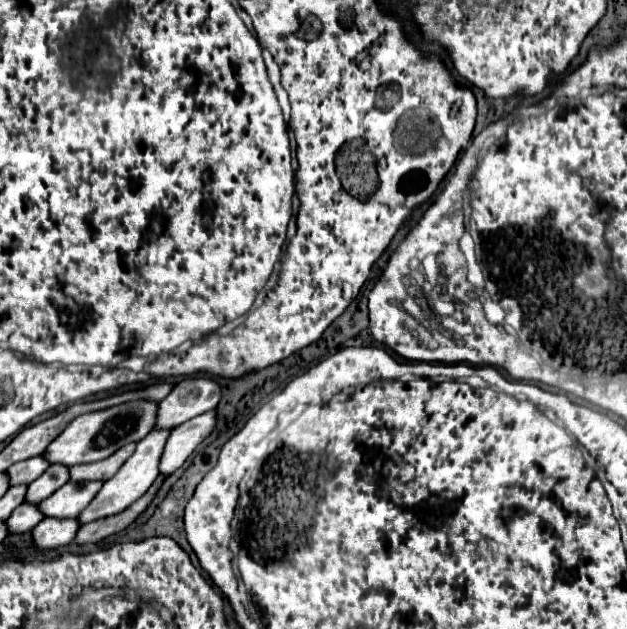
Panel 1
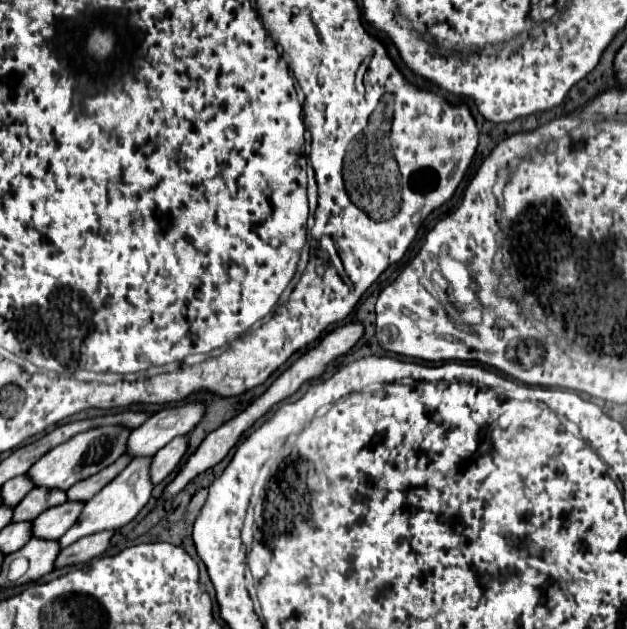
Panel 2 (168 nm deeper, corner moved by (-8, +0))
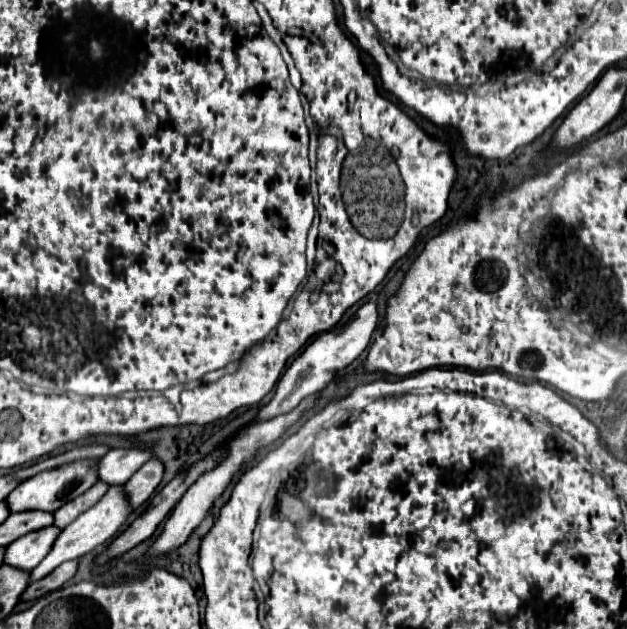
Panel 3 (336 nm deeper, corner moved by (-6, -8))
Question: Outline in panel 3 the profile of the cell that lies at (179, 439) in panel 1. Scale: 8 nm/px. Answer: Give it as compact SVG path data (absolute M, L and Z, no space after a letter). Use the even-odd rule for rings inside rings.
M148 460L132 474L132 478L124 484L124 494L132 510L136 510L152 496L152 492L162 480L162 474L164 474L164 466L160 460Z

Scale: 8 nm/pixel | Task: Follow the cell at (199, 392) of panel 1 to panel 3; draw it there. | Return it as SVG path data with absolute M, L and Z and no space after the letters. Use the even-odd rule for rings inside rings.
M110 450L98 462L98 480L108 486L120 486L140 468L140 464L150 460L148 450Z

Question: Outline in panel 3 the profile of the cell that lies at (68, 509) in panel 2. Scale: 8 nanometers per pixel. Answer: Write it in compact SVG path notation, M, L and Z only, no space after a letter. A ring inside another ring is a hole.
M48 526L44 530L18 538L16 542L12 542L12 546L6 548L4 564L18 568L22 572L30 572L34 566L38 566L40 560L44 560L44 556L52 548L54 540L58 538L58 534L60 534L60 530L56 526Z

